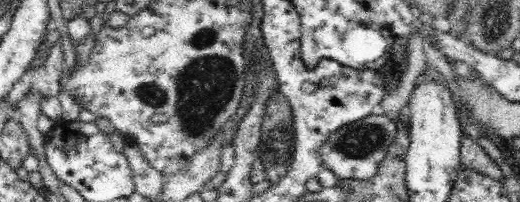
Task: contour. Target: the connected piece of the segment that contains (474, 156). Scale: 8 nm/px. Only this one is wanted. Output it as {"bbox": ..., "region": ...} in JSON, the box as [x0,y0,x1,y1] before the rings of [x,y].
{"bbox":[460,135,503,183],"region":[[[463,135],[460,150],[461,167],[470,171],[477,171],[486,177],[496,179],[503,183],[501,167],[494,161],[487,151],[469,135]]]}

